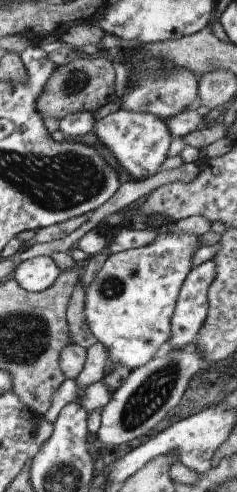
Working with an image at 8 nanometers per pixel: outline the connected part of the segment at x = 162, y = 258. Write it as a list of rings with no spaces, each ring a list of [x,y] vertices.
[[[179,231],[171,235],[159,234],[153,243],[145,247],[122,250],[107,257],[97,273],[94,285],[85,289],[84,300],[85,322],[109,355],[107,371],[104,373],[111,373],[119,365],[129,367],[130,371],[141,367],[162,349],[162,345],[171,337],[171,318],[178,303],[181,285],[193,267],[191,265],[193,255],[197,253],[199,247],[201,247],[199,235]]]

